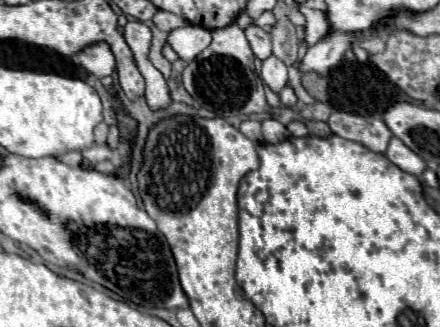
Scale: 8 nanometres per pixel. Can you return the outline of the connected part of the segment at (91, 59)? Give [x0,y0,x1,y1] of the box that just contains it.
[78,43,116,77]

